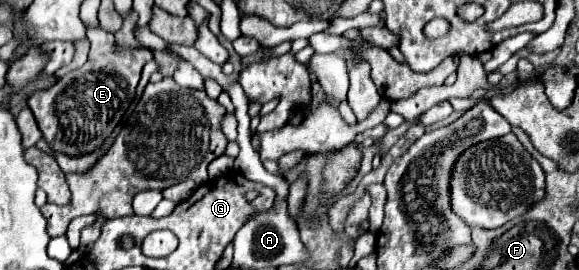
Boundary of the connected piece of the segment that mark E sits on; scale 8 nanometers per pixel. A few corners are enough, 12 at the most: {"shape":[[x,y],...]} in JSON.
{"shape":[[86,27],[84,67],[28,97],[54,151],[90,153],[134,99],[146,47]]}

